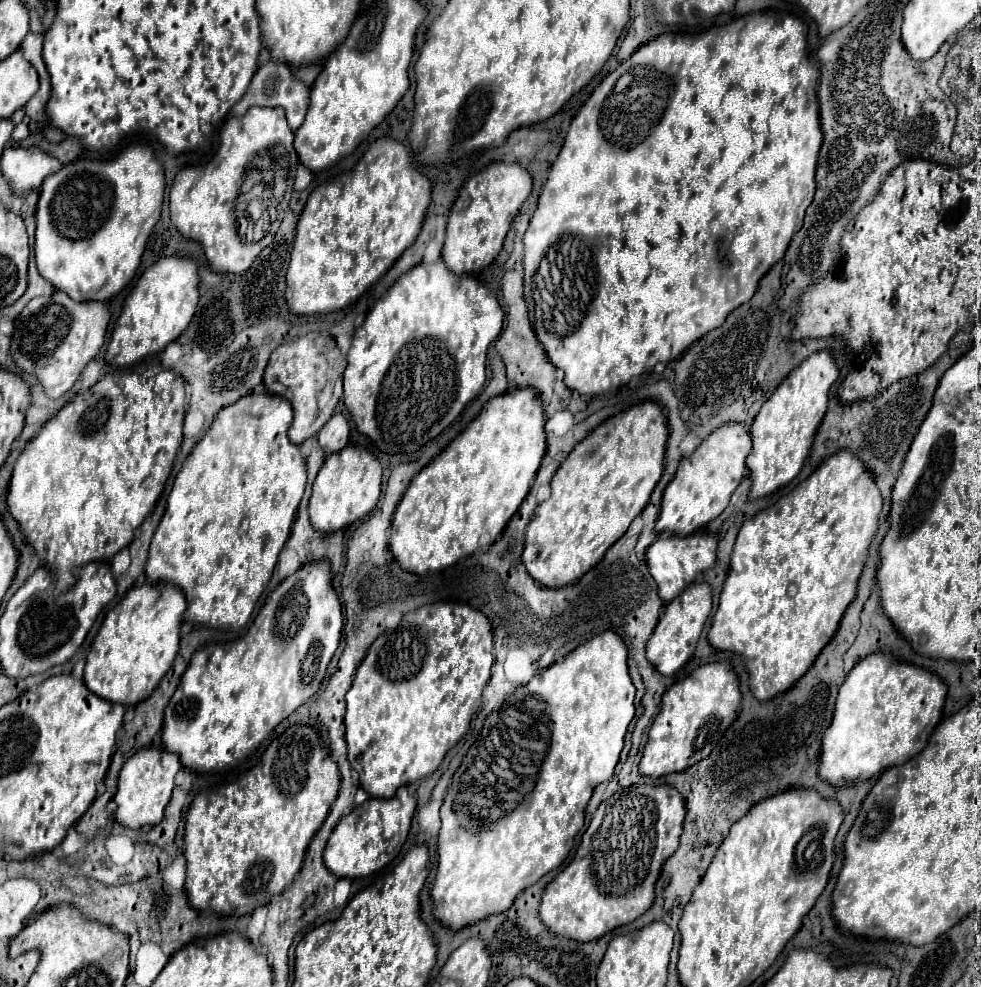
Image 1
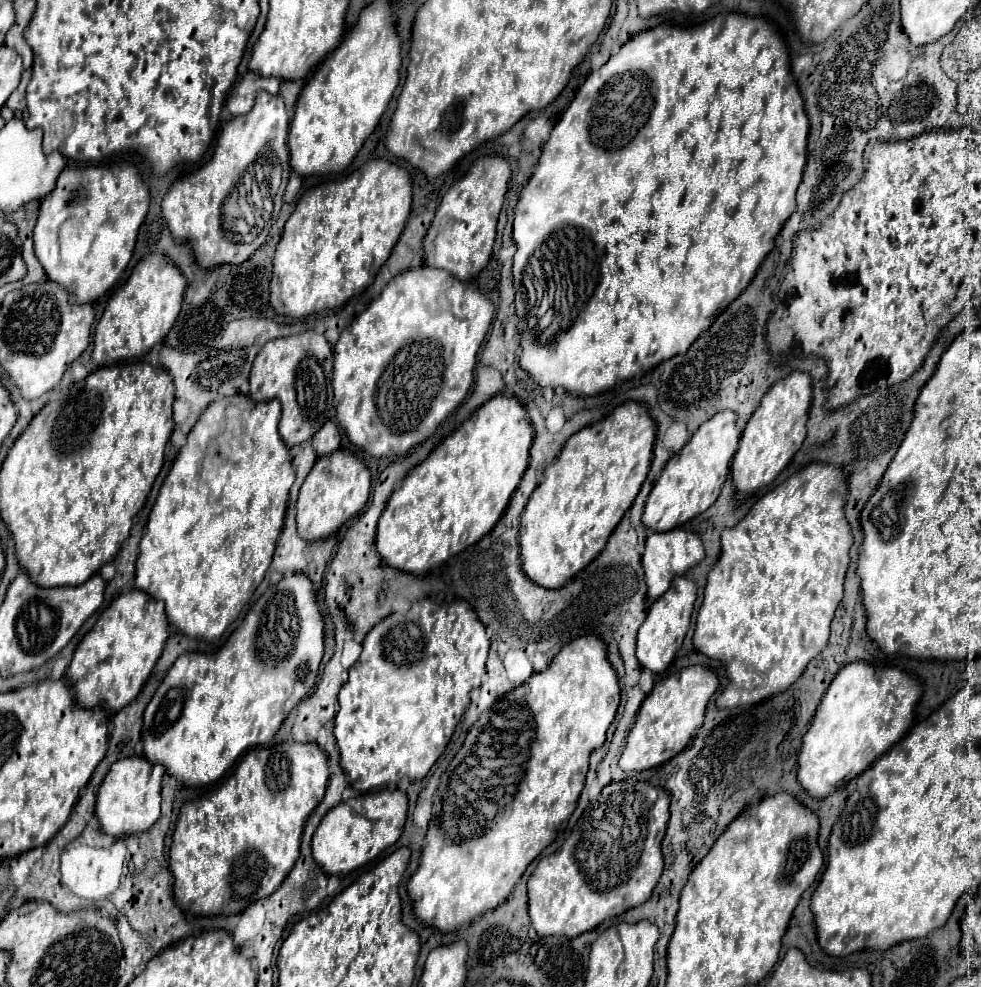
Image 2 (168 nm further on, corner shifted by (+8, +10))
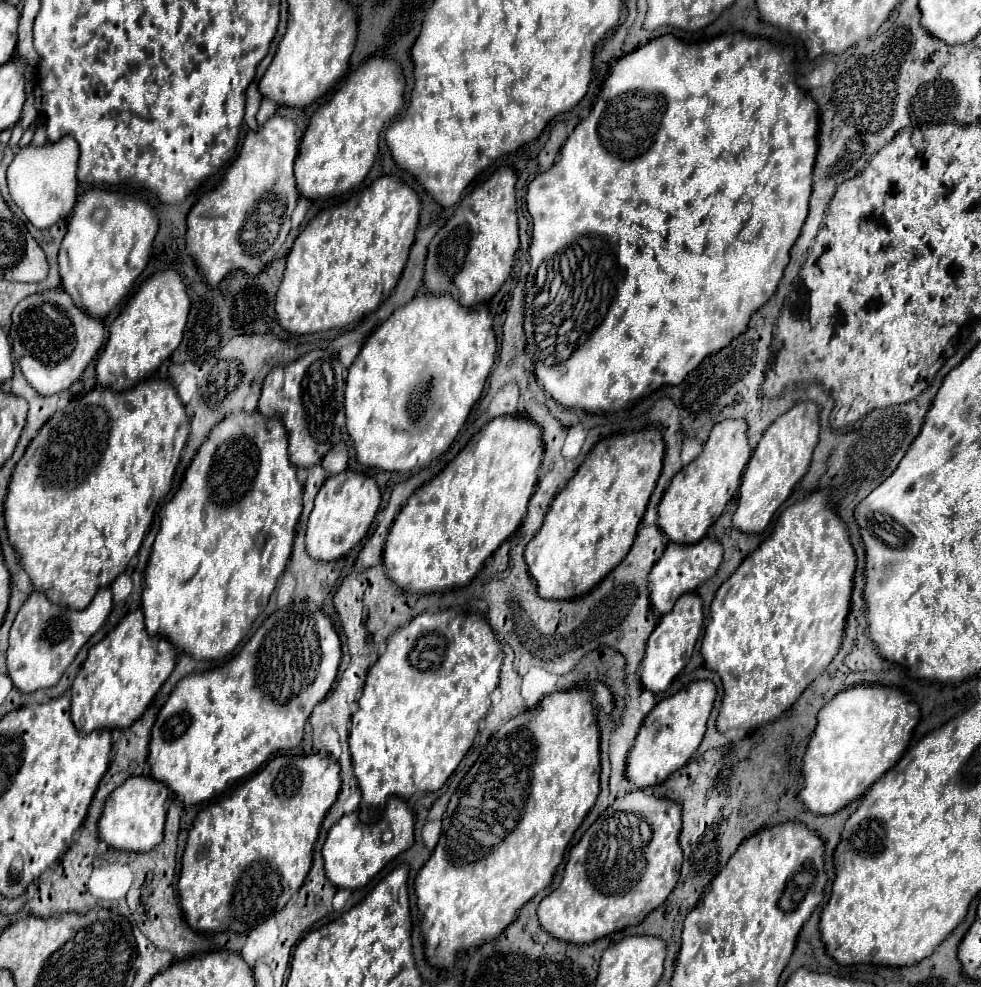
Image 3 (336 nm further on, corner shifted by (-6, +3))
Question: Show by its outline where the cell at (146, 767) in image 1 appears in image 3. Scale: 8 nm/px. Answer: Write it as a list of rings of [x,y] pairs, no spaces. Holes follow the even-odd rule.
[[[146,776],[128,778],[124,784],[120,784],[120,788],[112,792],[112,796],[108,796],[104,804],[104,812],[98,820],[100,840],[106,842],[110,848],[136,852],[136,854],[144,854],[156,848],[164,838],[168,796],[170,796],[170,790],[162,782],[156,782]]]

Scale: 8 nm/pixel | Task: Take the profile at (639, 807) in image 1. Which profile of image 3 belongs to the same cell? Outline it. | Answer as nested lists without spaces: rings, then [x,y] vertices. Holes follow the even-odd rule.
[[[632,790],[600,814],[570,850],[560,886],[538,906],[538,918],[548,934],[572,944],[596,942],[612,932],[640,924],[654,908],[664,904],[676,888],[682,866],[678,834],[682,806]]]

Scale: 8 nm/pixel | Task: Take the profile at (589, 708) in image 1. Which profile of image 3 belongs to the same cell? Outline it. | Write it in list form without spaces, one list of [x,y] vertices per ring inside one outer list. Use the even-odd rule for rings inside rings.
[[[594,682],[588,688],[572,688],[572,690],[566,690],[562,694],[550,694],[550,696],[542,698],[542,702],[536,708],[510,718],[492,734],[490,742],[482,750],[476,764],[468,770],[462,784],[458,784],[456,792],[450,798],[448,808],[444,812],[440,840],[438,840],[430,860],[420,868],[420,872],[416,876],[416,896],[418,896],[418,910],[420,910],[420,916],[422,916],[424,954],[426,954],[426,962],[430,966],[450,970],[456,962],[458,952],[468,950],[472,946],[486,944],[488,940],[494,940],[496,936],[500,936],[500,932],[504,932],[504,928],[508,928],[508,924],[512,924],[516,920],[518,910],[530,898],[534,898],[538,892],[542,892],[544,888],[548,888],[552,884],[556,870],[558,870],[558,866],[564,858],[564,852],[566,852],[574,832],[582,824],[588,810],[594,806],[598,792],[600,792],[600,736],[598,736],[598,724],[594,724],[598,708],[604,708],[608,712],[612,710],[612,692],[600,682]]]

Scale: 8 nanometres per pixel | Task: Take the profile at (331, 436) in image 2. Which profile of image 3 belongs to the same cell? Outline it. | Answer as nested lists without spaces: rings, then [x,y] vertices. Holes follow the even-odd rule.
[[[344,444],[334,446],[322,460],[322,468],[328,472],[328,476],[340,474],[342,470],[346,470],[346,464],[348,464],[348,452]]]

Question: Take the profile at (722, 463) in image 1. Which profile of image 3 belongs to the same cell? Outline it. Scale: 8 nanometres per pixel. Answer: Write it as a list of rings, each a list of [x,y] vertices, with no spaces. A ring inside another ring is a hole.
[[[724,420],[712,428],[700,456],[672,478],[658,506],[658,526],[670,542],[688,546],[706,536],[708,528],[720,518],[726,504],[736,494],[750,452],[752,448],[746,440],[746,420]]]

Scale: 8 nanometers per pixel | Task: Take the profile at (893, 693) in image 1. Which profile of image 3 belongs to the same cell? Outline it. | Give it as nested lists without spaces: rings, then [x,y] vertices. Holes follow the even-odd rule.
[[[852,686],[832,698],[818,712],[818,726],[810,738],[802,762],[804,788],[798,792],[798,798],[812,814],[834,814],[842,810],[852,800],[864,796],[864,792],[886,772],[890,770],[900,756],[904,754],[912,730],[920,720],[918,704],[904,692],[884,686]]]

